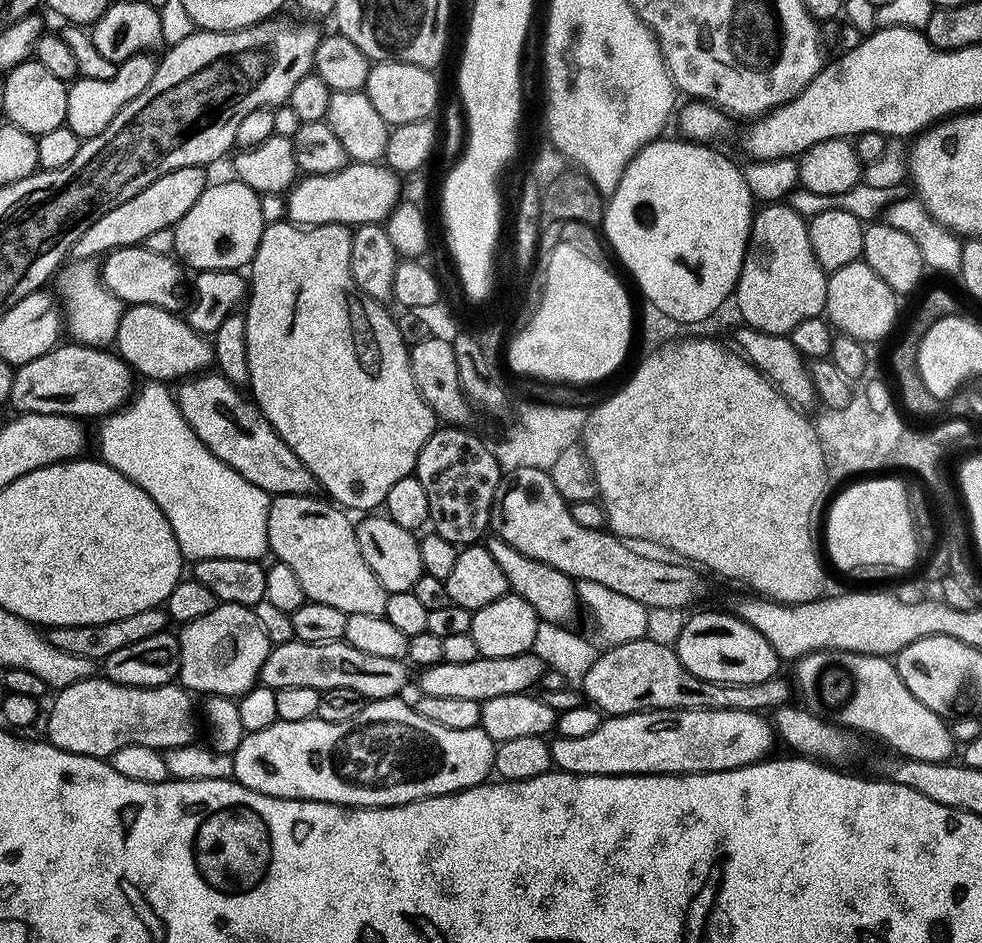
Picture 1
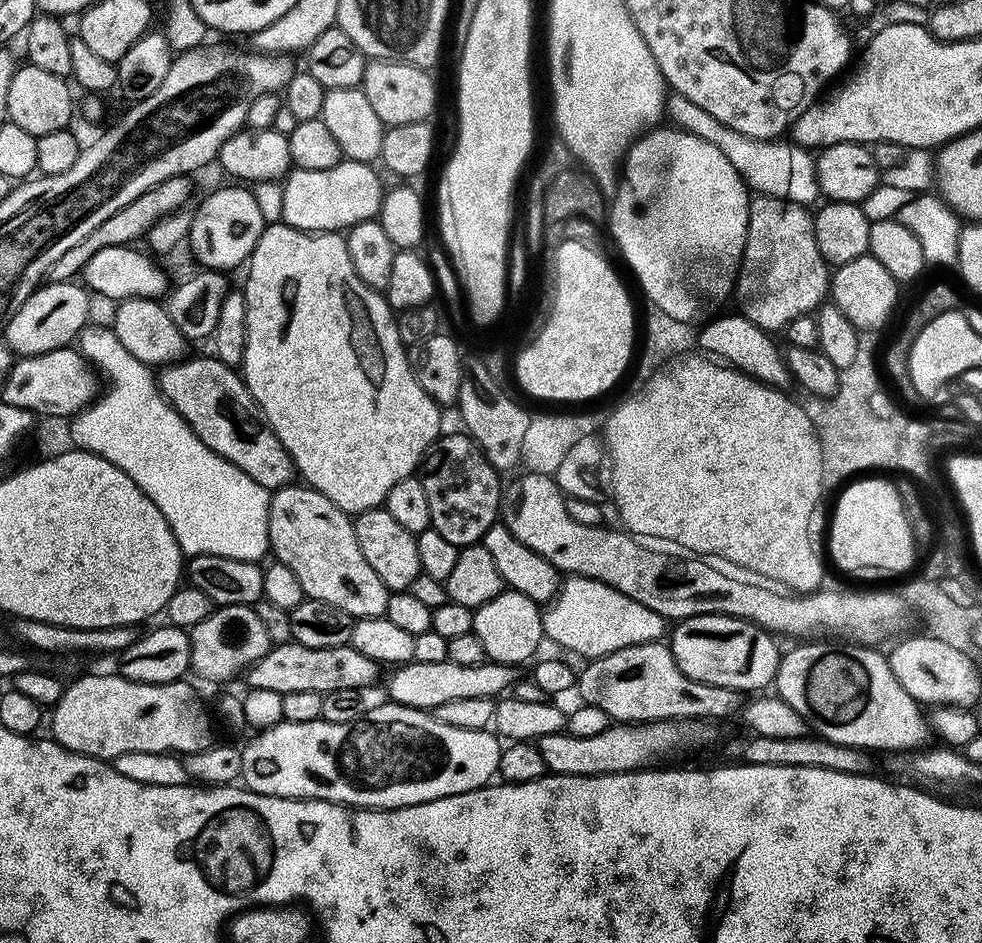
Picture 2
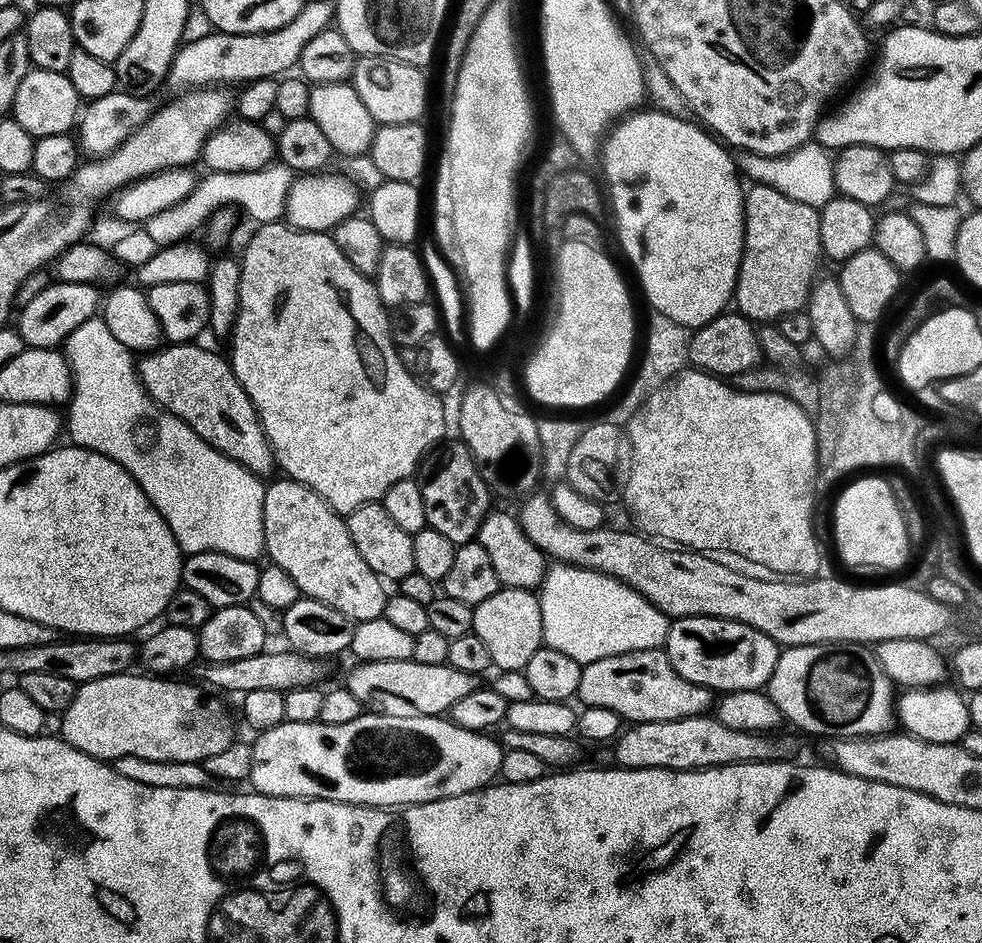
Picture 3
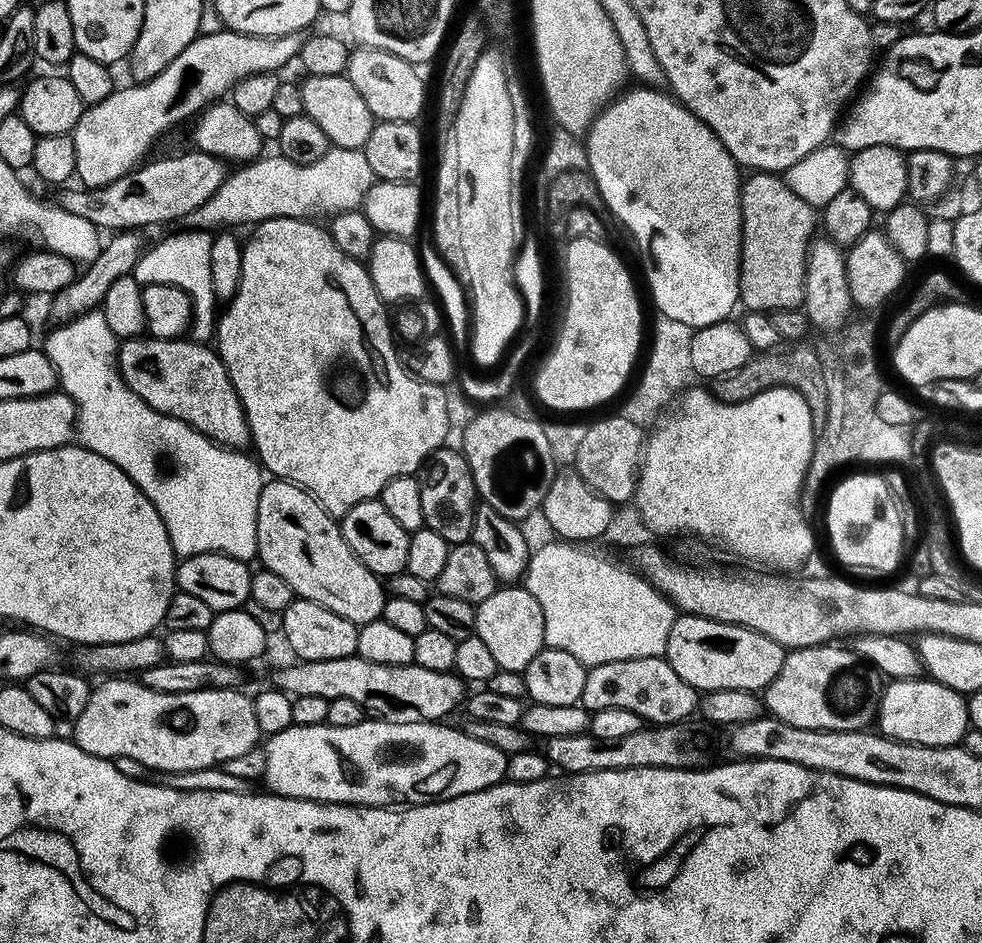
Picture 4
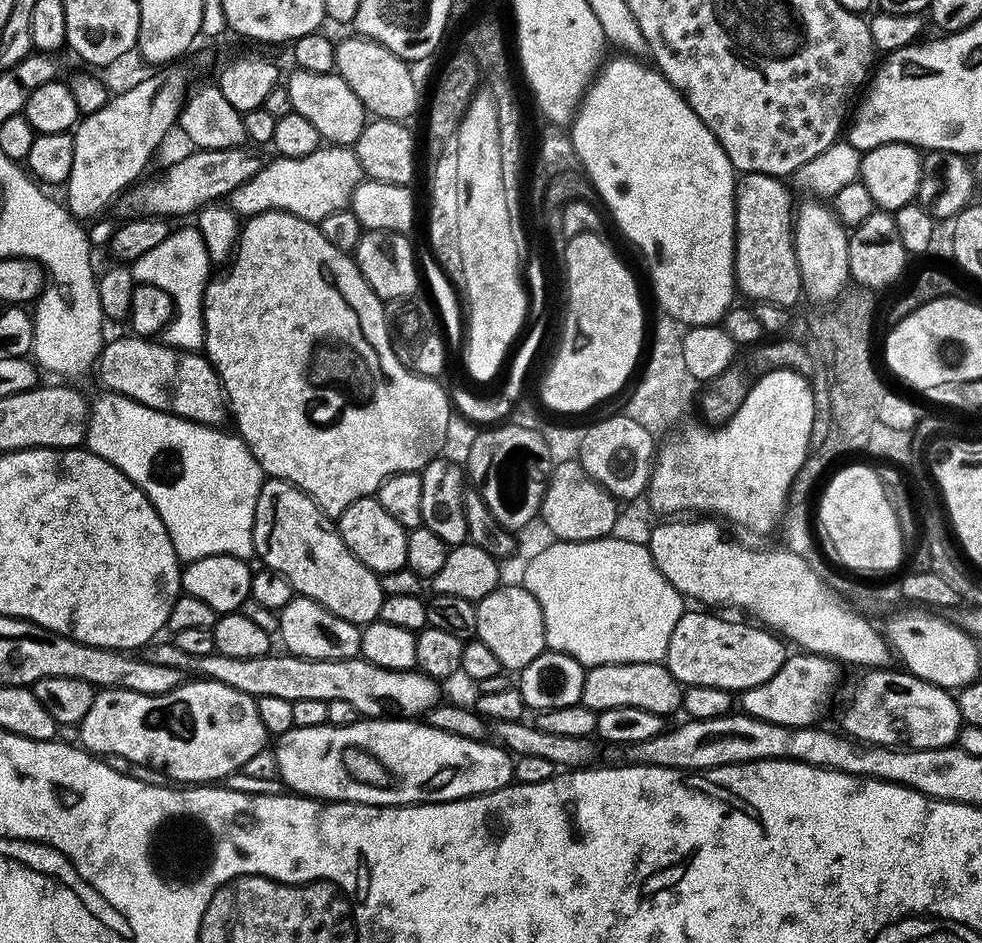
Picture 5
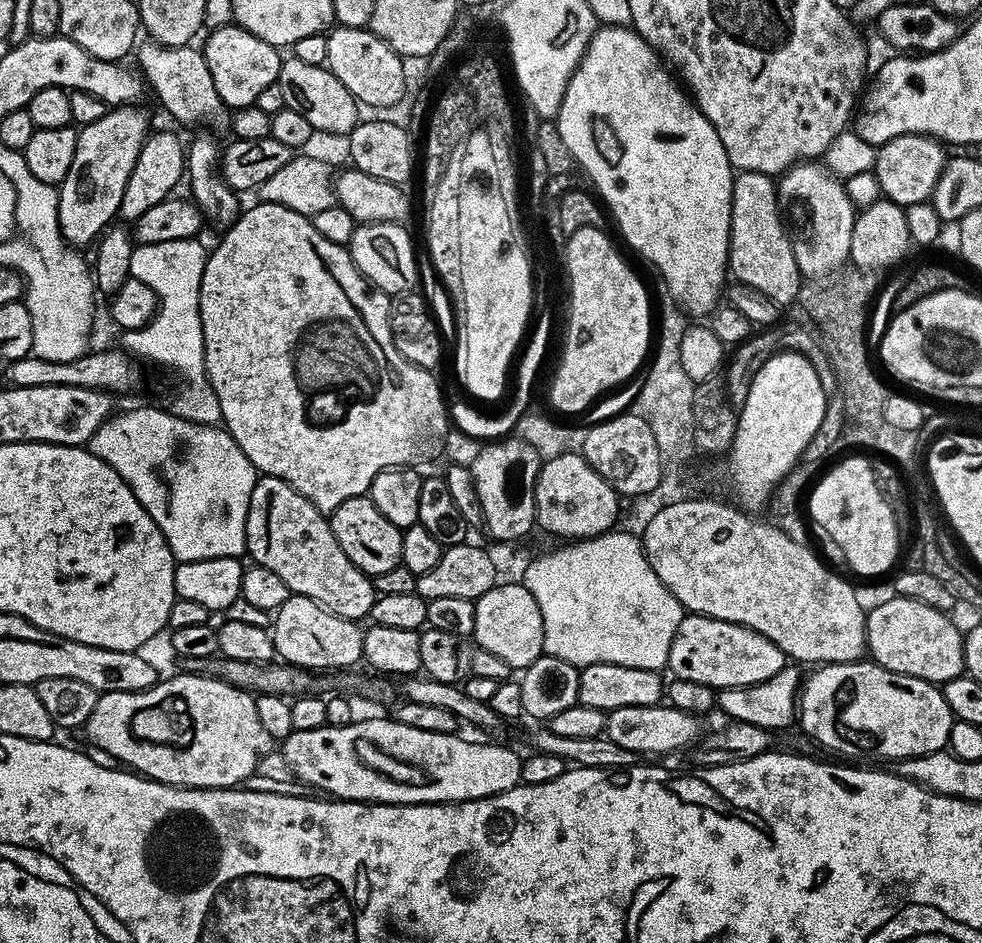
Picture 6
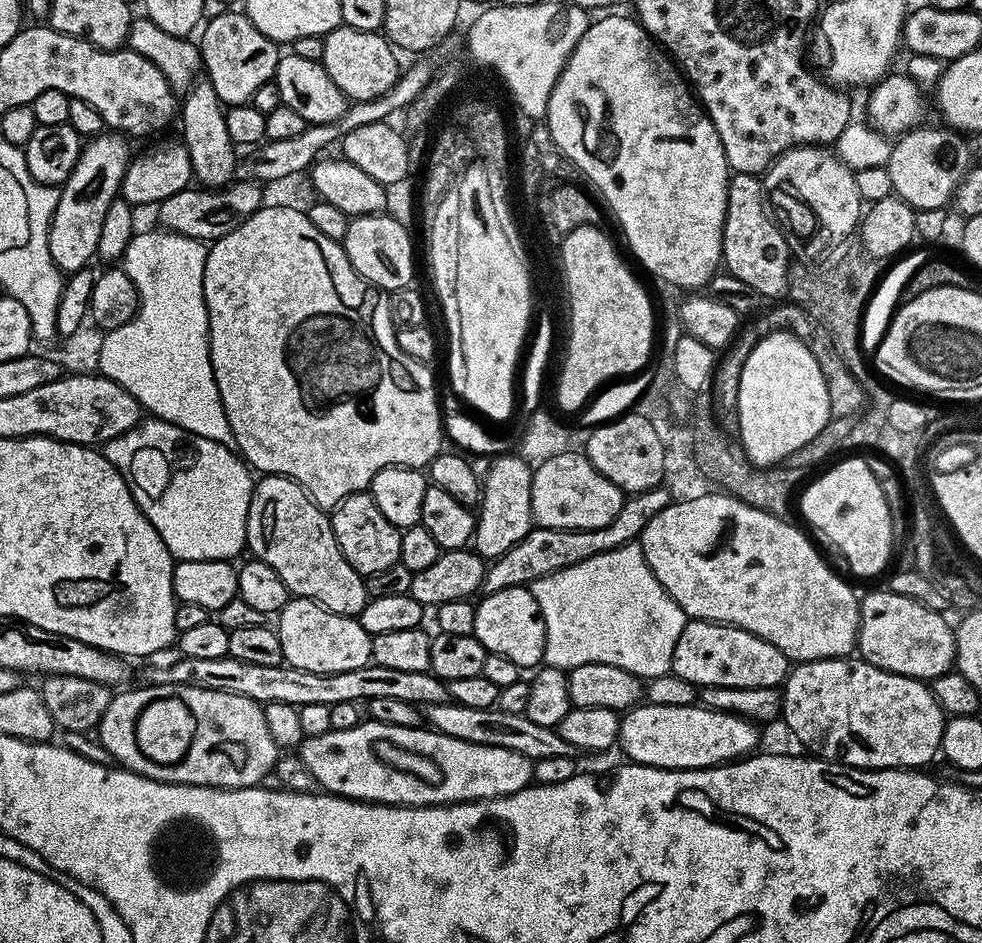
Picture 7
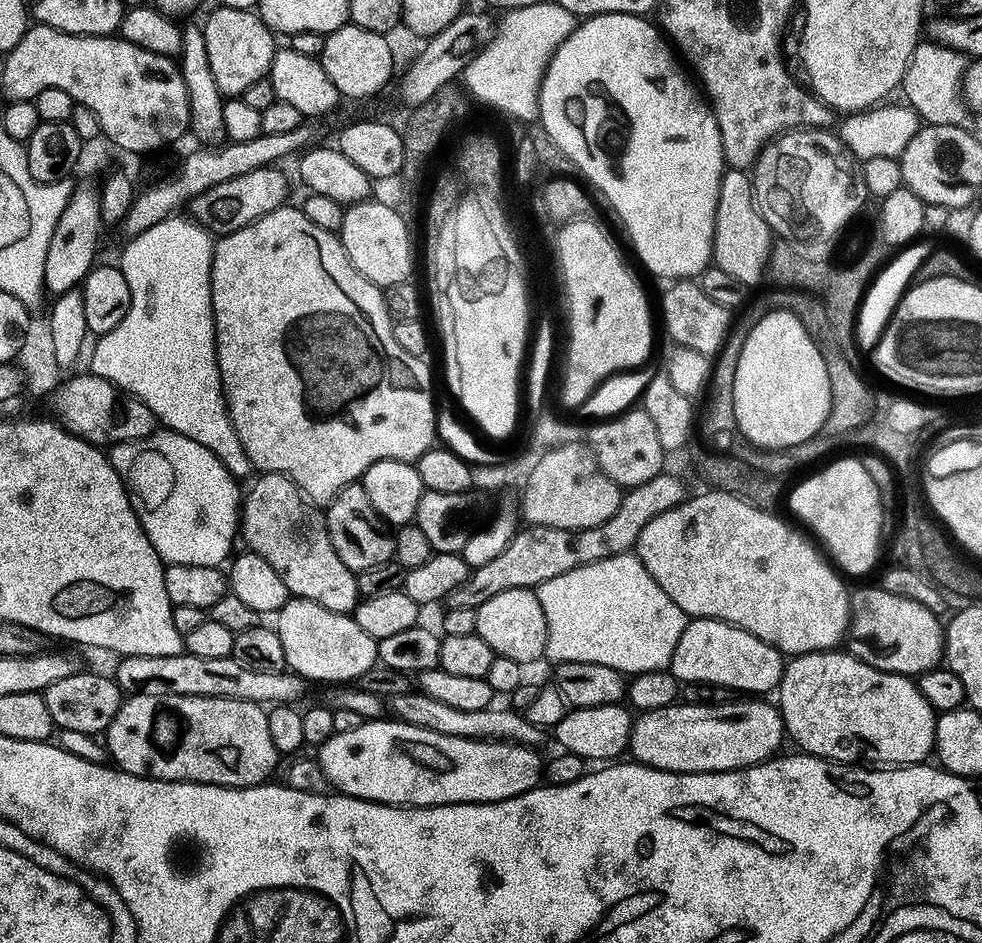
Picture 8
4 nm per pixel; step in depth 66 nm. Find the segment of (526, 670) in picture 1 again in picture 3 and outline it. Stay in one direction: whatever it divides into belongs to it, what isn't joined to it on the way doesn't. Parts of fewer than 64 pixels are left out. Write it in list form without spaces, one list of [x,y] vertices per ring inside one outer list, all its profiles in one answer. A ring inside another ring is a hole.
[[[403,660],[402,662],[360,662],[348,672],[348,677],[342,680],[343,687],[354,694],[354,698],[365,702],[371,701],[371,696],[393,696],[404,704],[409,704],[411,711],[417,716],[438,716],[443,717],[451,713],[454,702],[458,702],[465,694],[470,694],[478,686],[477,677],[465,674],[462,670],[454,670],[454,666],[443,664],[442,666],[425,666],[422,662]]]

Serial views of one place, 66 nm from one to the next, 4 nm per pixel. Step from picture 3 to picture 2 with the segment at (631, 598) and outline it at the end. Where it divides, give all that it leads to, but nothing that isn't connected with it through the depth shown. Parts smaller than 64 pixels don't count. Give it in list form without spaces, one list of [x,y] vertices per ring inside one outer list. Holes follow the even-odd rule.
[[[568,576],[542,615],[545,637],[583,658],[605,656],[626,646],[659,641],[666,627],[664,617],[654,614],[654,610],[646,610],[642,602],[634,602],[634,598],[626,598],[626,594],[585,576]]]

